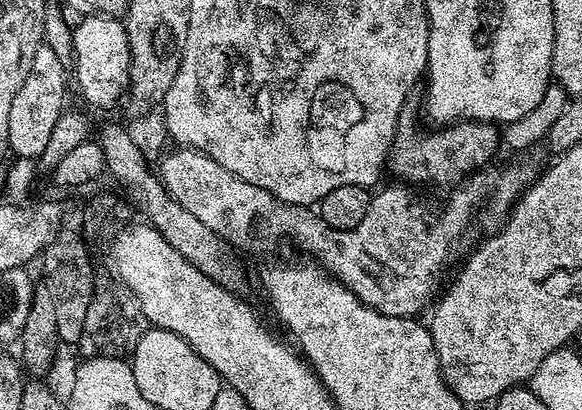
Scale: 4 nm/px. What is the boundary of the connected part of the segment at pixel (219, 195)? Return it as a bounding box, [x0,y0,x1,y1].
[157,148,533,318]

